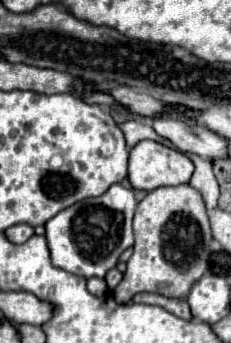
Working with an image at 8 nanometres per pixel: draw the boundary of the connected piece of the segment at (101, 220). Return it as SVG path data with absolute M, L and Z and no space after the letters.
M114 183L104 195L82 199L58 215L54 215L46 225L46 241L50 249L50 259L58 269L70 271L82 277L104 277L108 269L116 267L120 253L134 245L132 217L136 211L136 199L132 189Z

